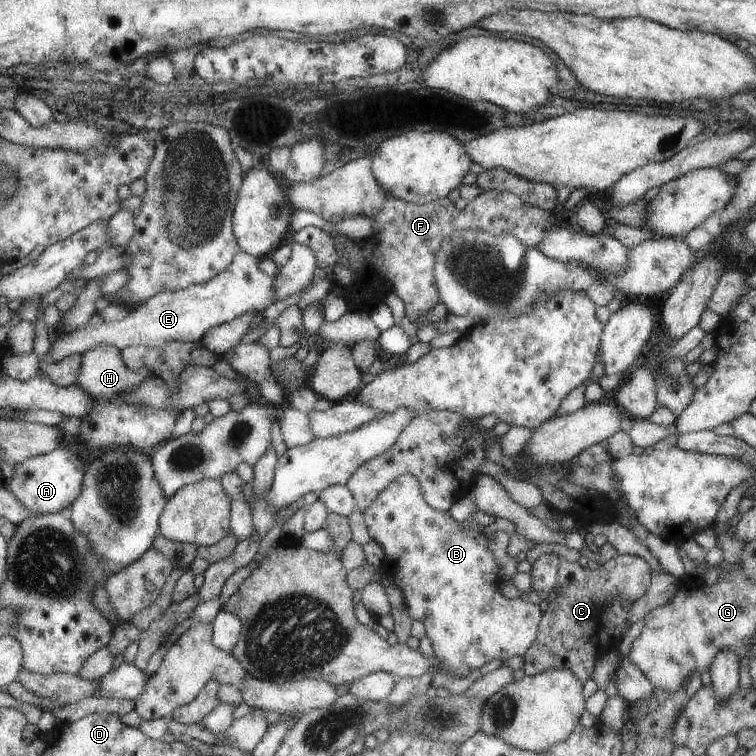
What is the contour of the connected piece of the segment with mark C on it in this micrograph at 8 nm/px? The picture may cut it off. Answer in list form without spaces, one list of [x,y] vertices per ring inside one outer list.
[[[620,554],[598,570],[582,568],[578,562],[560,560],[558,596],[549,603],[539,626],[535,645],[525,653],[522,670],[536,676],[546,670],[570,670],[580,682],[592,678],[595,663],[616,648],[628,628],[630,610],[651,589],[652,572],[647,560]]]

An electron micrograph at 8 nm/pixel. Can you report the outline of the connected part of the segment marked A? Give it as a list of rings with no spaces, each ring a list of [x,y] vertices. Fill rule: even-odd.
[[[56,448],[50,453],[32,456],[18,463],[14,470],[15,475],[6,480],[6,490],[39,515],[62,512],[62,508],[70,507],[83,491],[82,478],[85,477],[82,462],[68,448]]]

